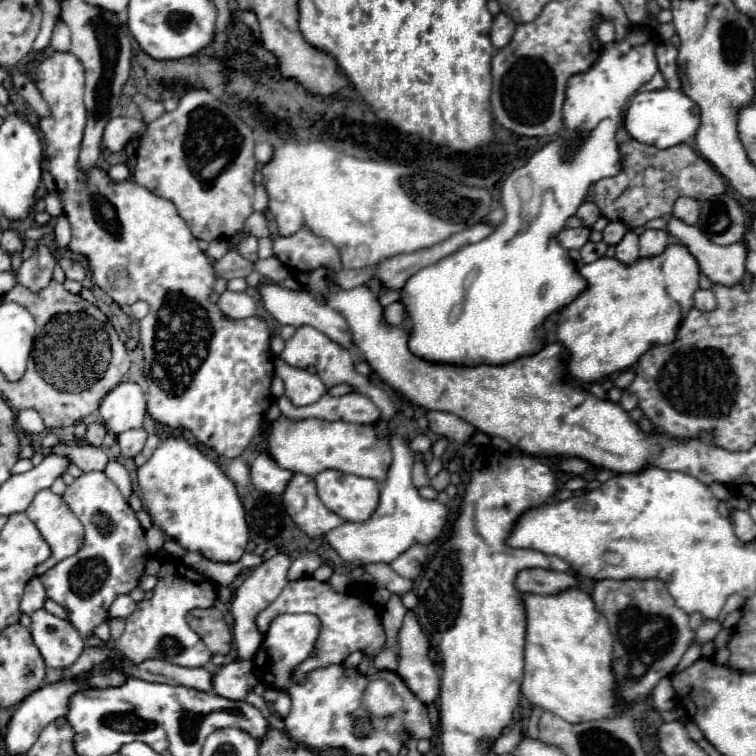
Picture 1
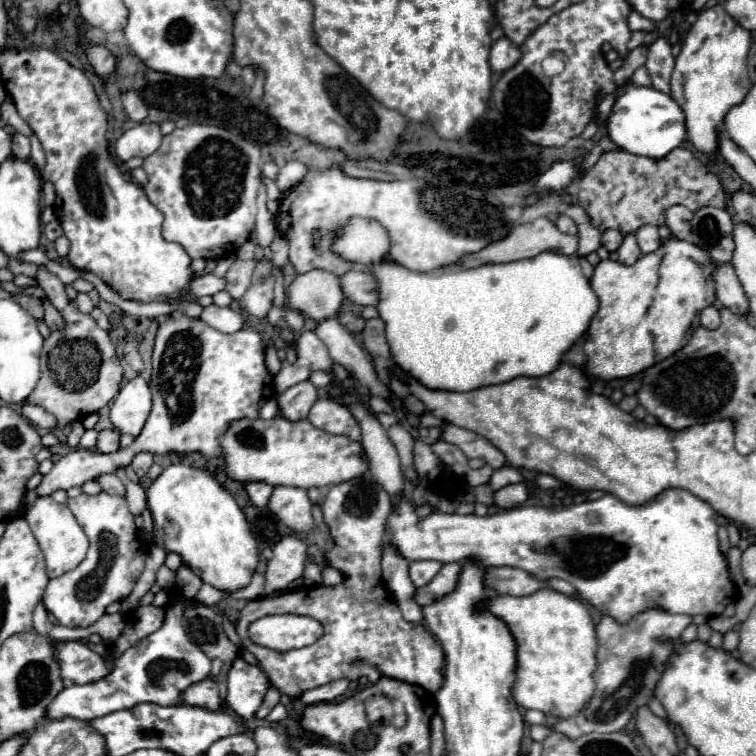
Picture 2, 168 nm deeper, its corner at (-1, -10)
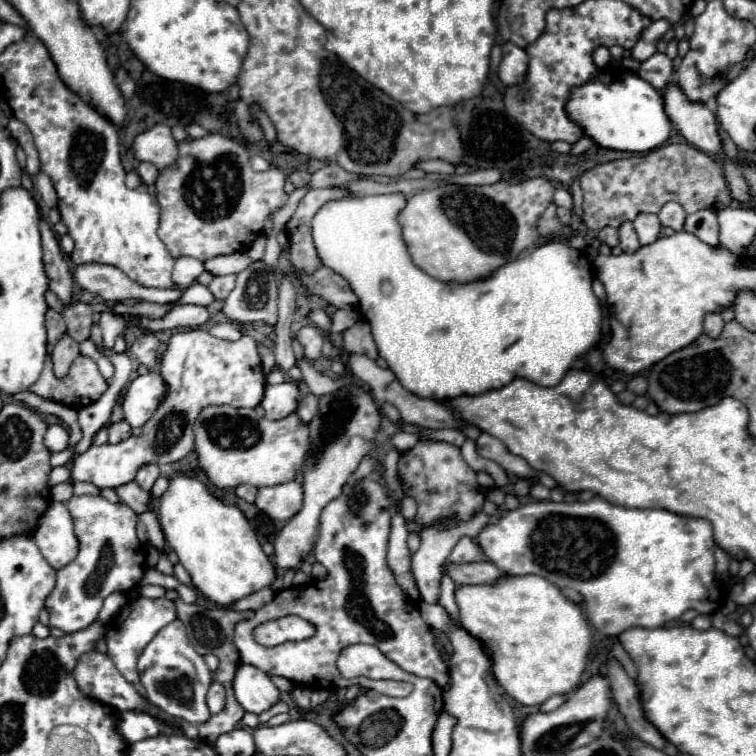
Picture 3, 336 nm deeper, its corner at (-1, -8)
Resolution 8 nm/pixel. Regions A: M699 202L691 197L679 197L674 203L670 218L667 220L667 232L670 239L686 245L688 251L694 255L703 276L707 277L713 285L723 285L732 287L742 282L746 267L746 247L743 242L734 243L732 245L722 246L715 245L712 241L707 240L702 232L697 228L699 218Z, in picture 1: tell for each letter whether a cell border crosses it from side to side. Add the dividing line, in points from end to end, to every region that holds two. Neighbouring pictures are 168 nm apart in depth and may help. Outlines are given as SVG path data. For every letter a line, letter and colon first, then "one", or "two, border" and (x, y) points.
A: two, border (671, 216), (684, 222), (696, 226)

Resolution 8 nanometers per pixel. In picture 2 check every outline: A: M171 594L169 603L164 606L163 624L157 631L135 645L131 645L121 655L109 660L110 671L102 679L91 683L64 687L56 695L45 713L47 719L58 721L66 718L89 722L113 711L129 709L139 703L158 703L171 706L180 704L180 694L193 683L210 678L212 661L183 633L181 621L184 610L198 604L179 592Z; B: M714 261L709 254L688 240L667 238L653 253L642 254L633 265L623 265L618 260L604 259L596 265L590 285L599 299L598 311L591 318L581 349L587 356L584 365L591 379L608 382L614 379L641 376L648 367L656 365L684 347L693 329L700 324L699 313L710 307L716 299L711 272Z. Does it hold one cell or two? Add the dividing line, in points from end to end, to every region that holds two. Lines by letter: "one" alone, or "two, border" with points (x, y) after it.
A: one
B: one

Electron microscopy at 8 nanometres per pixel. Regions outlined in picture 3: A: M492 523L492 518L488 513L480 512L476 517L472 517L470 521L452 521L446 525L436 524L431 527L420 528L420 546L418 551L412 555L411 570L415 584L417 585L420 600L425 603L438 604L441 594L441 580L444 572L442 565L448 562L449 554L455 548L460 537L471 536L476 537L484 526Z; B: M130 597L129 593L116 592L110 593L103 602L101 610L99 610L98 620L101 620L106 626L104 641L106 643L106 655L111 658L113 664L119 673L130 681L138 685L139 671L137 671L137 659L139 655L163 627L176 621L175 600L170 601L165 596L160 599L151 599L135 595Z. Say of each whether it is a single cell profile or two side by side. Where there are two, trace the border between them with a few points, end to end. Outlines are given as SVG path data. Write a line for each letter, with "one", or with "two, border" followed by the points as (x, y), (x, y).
A: one
B: two, border (129, 596), (118, 611), (105, 625)

